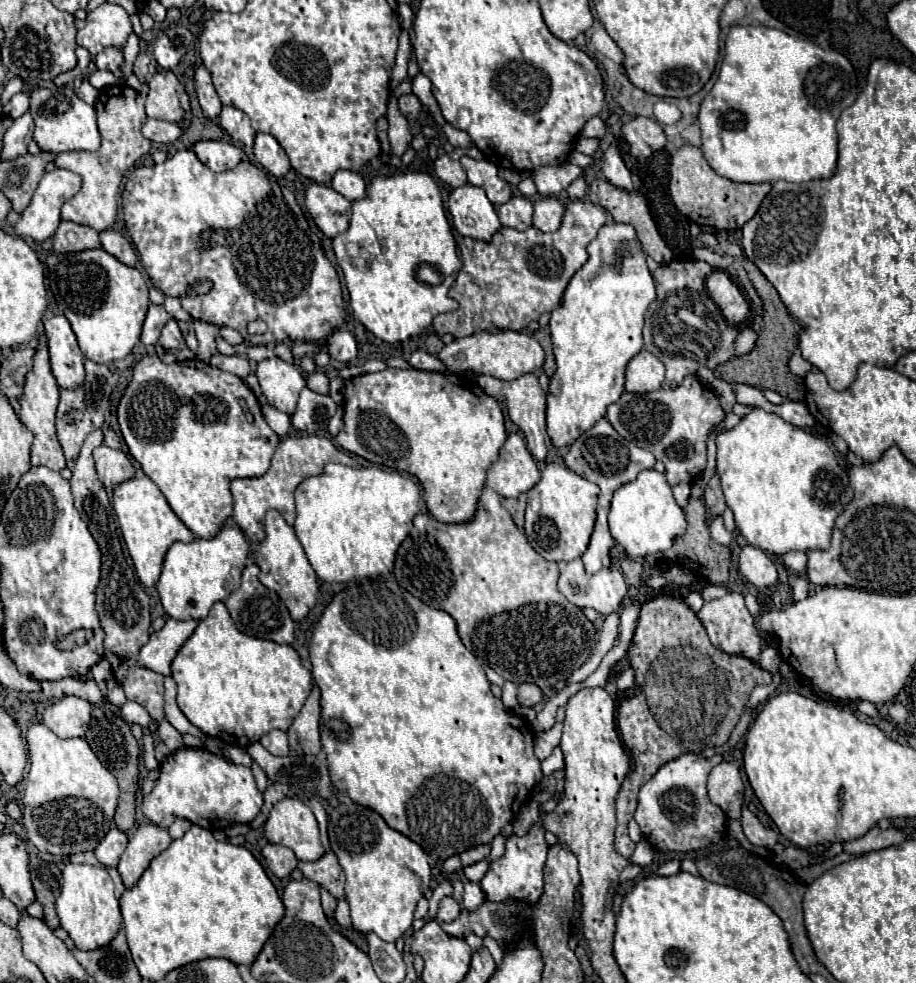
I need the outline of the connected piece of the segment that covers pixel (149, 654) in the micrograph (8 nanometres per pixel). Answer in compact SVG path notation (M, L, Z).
M169 618L165 622L165 626L159 632L153 632L147 640L147 644L143 644L143 648L139 648L139 666L159 672L163 676L171 674L171 662L177 654L177 650L183 646L183 642L193 634L197 622L179 622Z

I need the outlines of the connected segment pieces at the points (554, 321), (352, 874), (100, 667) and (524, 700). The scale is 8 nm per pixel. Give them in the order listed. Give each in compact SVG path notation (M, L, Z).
M605 224L601 226L595 240L589 244L589 260L571 278L563 306L551 312L551 340L557 360L557 372L549 382L547 394L547 432L557 448L573 444L585 430L605 416L609 404L617 402L625 386L625 368L633 356L643 348L643 324L649 304L655 300L655 282L647 268L647 254L639 244L635 228L631 224Z
M353 802L329 814L329 842L347 876L345 900L351 906L353 928L361 934L373 932L385 942L397 942L411 928L417 902L429 890L431 868L423 848L389 828L371 808Z
M103 658L99 664L95 664L93 668L91 668L91 672L93 672L93 678L95 678L95 682L99 684L101 680L111 680L113 678L113 672L111 672L111 664L107 664L107 660Z
M519 684L517 700L519 700L519 704L521 704L521 706L533 708L535 704L539 704L539 702L543 700L543 696L541 696L539 686L535 686L535 684Z

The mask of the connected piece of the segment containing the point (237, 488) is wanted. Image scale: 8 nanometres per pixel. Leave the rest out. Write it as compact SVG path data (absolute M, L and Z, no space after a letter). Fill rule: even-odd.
M303 434L303 436L281 440L281 444L279 444L279 448L271 460L271 468L261 478L237 478L237 480L233 480L231 482L231 494L235 500L233 520L239 524L243 534L251 542L261 542L263 534L265 534L263 532L263 518L265 518L265 512L271 508L279 510L287 524L293 524L295 522L295 498L293 498L295 488L305 478L323 474L323 468L327 462L359 466L359 462L351 454L335 448L331 440L327 440L323 436L315 436L315 434Z

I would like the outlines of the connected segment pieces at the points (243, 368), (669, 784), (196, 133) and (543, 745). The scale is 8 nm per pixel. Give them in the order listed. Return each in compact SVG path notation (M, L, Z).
M219 352L211 358L211 366L219 368L219 370L225 370L225 372L231 372L239 378L247 378L247 374L251 372L249 360L245 356L223 356Z
M681 754L663 764L655 776L639 790L639 804L635 820L647 842L659 852L691 852L701 850L725 834L725 814L707 796L707 776L711 768L723 758L703 758L701 754Z
M195 114L191 120L191 126L183 132L181 142L191 148L195 142L199 140L221 140L223 138L223 130L209 118L205 118L203 114Z
M557 722L549 732L541 732L535 736L535 754L539 760L545 760L553 752L553 748L559 746L561 728L563 728L563 724Z

